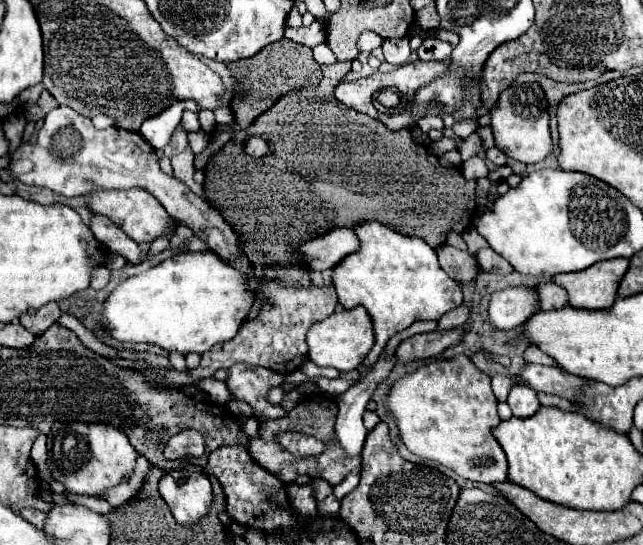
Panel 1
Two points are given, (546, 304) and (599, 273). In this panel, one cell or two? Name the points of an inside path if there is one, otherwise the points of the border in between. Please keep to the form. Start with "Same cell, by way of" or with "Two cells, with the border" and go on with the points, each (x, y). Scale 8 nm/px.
Two cells, with the border (551, 279), (553, 282), (555, 282), (555, 284), (558, 284), (559, 286), (562, 286), (565, 290), (567, 290), (568, 303)

